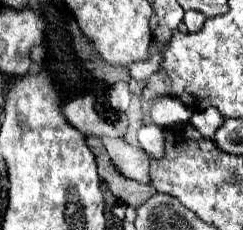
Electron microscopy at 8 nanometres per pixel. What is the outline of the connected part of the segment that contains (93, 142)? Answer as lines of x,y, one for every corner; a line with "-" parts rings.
86,136
86,142
88,142
88,148
92,150
92,154
96,156
100,178
108,182
112,194
118,200
122,200
124,204
128,204
132,208
138,208
140,204
144,204
156,192
152,184
138,184
138,182
128,180
122,174
118,174
112,168
112,162
110,162
110,158
108,158
104,146
102,146
102,140
98,136

